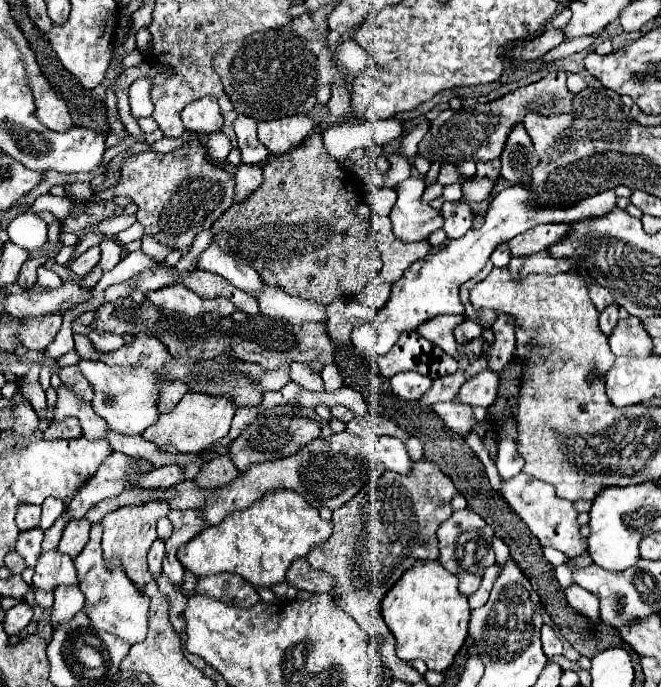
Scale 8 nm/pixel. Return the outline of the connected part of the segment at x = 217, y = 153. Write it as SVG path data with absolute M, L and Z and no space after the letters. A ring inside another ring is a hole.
M217 131L217 133L211 133L211 135L209 135L207 151L209 151L211 161L215 161L215 163L225 163L225 159L227 159L227 155L229 155L231 149L230 140L225 137L225 133Z

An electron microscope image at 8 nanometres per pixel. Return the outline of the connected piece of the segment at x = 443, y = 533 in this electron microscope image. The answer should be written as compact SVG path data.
M471 509L455 511L443 525L437 529L439 539L439 565L445 567L449 573L453 573L459 579L459 593L469 597L479 589L481 577L485 567L495 563L495 551L493 551L493 529L485 523L483 517L473 513Z

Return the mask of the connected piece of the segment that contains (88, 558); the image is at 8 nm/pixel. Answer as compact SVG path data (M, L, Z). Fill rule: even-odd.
M99 523L91 525L91 539L85 549L75 557L75 567L79 575L79 589L85 595L85 611L95 629L109 631L111 635L127 641L129 645L141 643L147 637L147 619L149 619L149 597L139 591L139 587L123 575L119 563L107 565L101 549L101 531Z

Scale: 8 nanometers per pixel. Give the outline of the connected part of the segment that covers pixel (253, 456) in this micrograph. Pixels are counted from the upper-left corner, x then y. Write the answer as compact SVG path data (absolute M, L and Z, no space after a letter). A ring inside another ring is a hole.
M259 415L233 443L229 457L235 461L235 467L245 471L255 463L283 459L287 455L295 455L301 447L309 445L321 433L321 423L305 417L275 417L275 415Z

